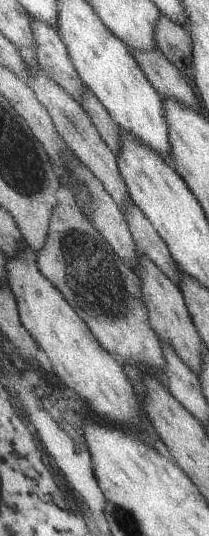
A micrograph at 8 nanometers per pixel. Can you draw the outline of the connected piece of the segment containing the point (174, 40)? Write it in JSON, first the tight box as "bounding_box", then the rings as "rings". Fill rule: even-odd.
{"bounding_box":[155,16,192,76],"rings":[[[161,16],[155,26],[155,43],[168,62],[185,76],[192,75],[192,46],[189,32]]]}

